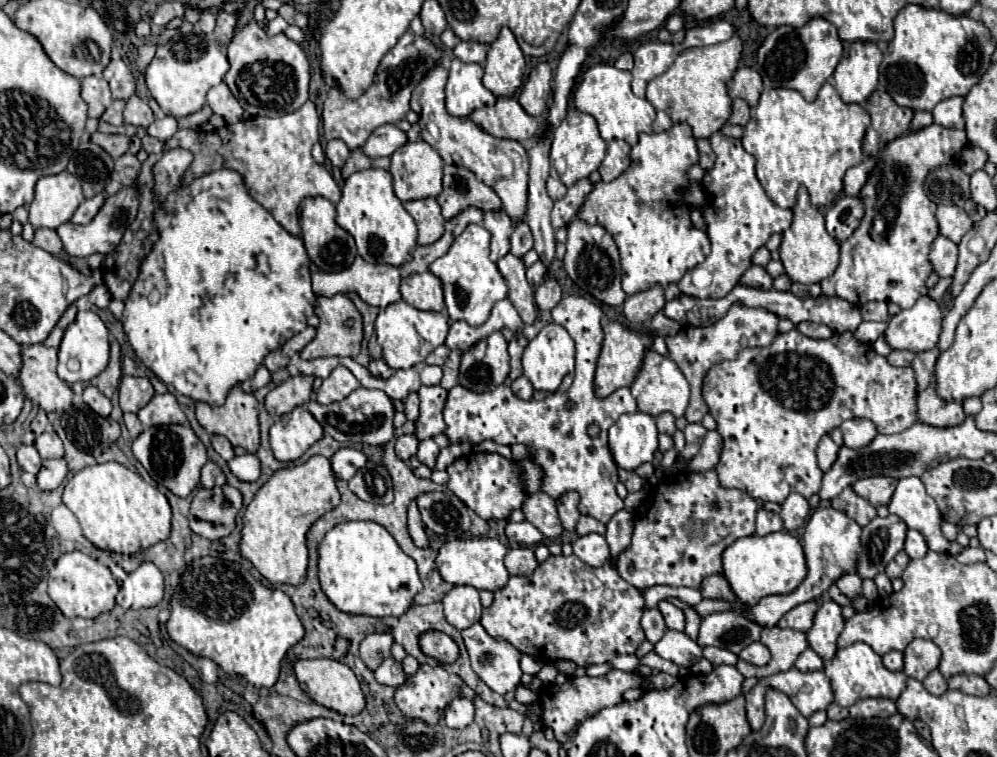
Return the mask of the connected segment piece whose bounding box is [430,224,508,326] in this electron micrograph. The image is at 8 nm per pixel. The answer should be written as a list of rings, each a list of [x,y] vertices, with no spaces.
[[[468,224],[466,230],[452,242],[450,250],[430,264],[430,272],[444,284],[444,300],[450,320],[464,320],[470,326],[480,326],[488,320],[492,306],[508,296],[508,286],[488,254],[490,234],[478,224]]]

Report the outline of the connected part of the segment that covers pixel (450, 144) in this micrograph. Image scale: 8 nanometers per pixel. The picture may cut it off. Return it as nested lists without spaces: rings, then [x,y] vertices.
[[[438,66],[432,68],[426,78],[412,92],[412,110],[420,116],[422,138],[442,156],[446,164],[458,164],[472,170],[484,184],[488,184],[502,200],[502,212],[506,212],[514,224],[514,228],[526,216],[528,204],[528,154],[522,144],[516,140],[494,138],[478,128],[470,118],[450,116],[444,108],[444,86],[448,72]]]

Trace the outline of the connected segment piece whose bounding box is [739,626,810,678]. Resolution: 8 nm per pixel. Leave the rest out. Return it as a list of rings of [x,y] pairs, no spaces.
[[[778,626],[764,628],[760,642],[768,646],[768,650],[772,652],[772,660],[766,666],[756,667],[739,659],[739,671],[745,678],[762,678],[762,676],[770,676],[774,672],[790,670],[792,664],[796,662],[796,658],[810,646],[804,632],[790,630],[790,628],[782,630]]]

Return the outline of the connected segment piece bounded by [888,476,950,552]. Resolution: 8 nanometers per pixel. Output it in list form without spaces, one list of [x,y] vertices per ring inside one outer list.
[[[910,476],[898,480],[888,510],[890,514],[900,516],[908,528],[922,532],[932,552],[948,552],[950,542],[940,532],[942,514],[936,502],[926,494],[920,478]]]

